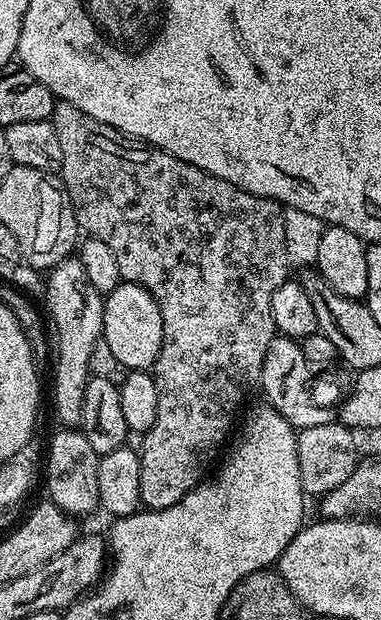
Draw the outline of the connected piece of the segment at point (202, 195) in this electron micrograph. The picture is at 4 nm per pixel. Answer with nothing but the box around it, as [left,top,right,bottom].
[51,102,291,511]

